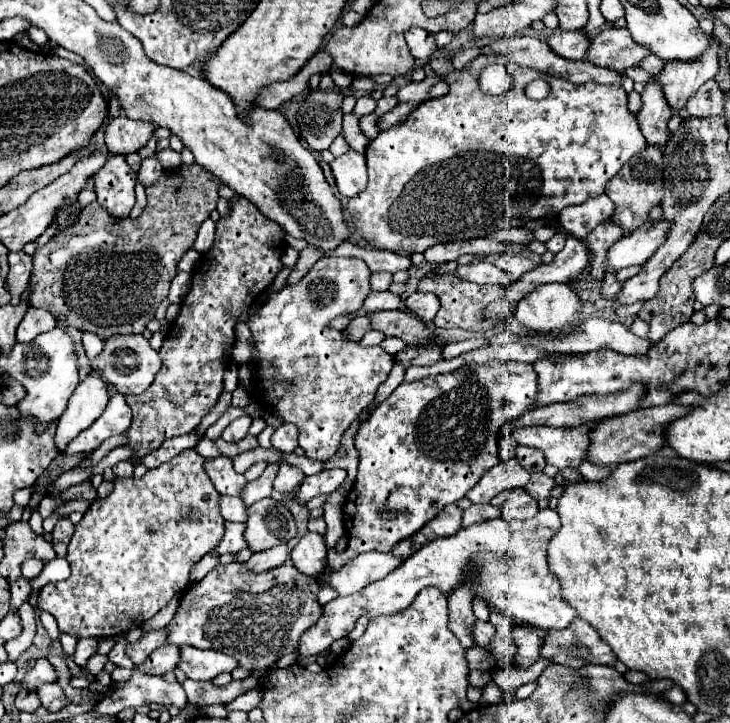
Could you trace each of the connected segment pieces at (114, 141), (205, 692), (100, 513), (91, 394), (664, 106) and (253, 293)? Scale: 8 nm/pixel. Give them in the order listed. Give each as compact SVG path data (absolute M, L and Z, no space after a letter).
M119 116L109 120L105 128L105 146L109 154L133 154L147 144L153 136L155 126L149 122L135 122L127 116Z
M255 670L251 674L251 676L247 677L243 681L241 680L233 680L227 684L227 686L215 686L215 684L211 684L211 682L191 682L191 680L185 680L183 682L183 688L185 688L185 692L187 692L187 700L189 700L189 704L197 704L197 706L213 706L213 704L229 704L233 698L237 698L237 696L245 693L247 690L252 689L257 686L259 679L261 676L265 674L265 672L269 671L265 670Z
M193 448L185 450L171 462L147 470L139 480L117 478L115 490L107 498L91 502L69 542L67 560L71 564L71 576L63 582L47 584L39 592L37 600L39 610L55 616L61 632L75 638L107 638L125 634L153 618L179 590L189 586L191 568L207 552L217 548L225 530L225 520L219 514L219 494L205 474L203 462L205 458L201 458Z
M91 372L87 380L83 380L73 392L69 400L69 408L65 410L65 414L57 424L57 432L55 432L57 450L65 452L69 440L77 438L77 434L89 428L93 420L101 416L107 402L109 402L107 384L97 372Z
M651 78L647 82L647 86L641 94L641 100L643 100L643 106L641 106L641 112L637 114L641 132L645 134L645 138L651 146L665 148L665 144L669 142L669 136L671 136L671 132L667 128L671 110L669 110L669 104L665 102L663 90L655 82L655 78Z
M235 196L229 200L229 216L221 216L217 222L217 234L213 248L205 254L201 264L193 274L193 286L187 298L181 304L181 312L177 320L171 324L169 336L163 340L159 350L161 356L161 370L155 376L155 382L139 396L125 396L129 408L133 410L133 424L125 432L131 438L131 448L135 456L131 462L139 462L145 454L159 448L167 438L183 436L193 432L201 418L215 406L219 394L223 392L223 372L229 364L231 348L235 344L235 324L237 318L251 308L255 298L273 284L277 272L281 272L281 252L285 250L285 230L269 218L265 218L255 204L251 204L245 196Z

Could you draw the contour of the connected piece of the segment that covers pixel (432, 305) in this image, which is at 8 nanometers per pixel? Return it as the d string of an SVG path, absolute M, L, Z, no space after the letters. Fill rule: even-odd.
M413 292L407 300L405 300L407 310L411 310L411 314L415 314L417 318L429 322L435 318L437 310L439 310L439 300L433 294L423 294L423 292Z

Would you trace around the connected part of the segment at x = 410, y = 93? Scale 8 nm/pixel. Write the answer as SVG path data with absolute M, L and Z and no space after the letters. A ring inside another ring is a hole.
M427 76L421 82L409 82L407 86L403 86L397 94L399 102L423 102L429 98L429 90L433 84L437 84L443 78L435 78L435 76Z

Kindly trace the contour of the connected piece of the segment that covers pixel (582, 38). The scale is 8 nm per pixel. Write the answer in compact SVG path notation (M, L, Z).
M557 28L551 38L547 40L547 44L551 46L551 50L555 54L559 54L561 58L567 60L581 60L585 58L585 52L589 50L589 36L585 36L583 32L565 32L561 28Z

